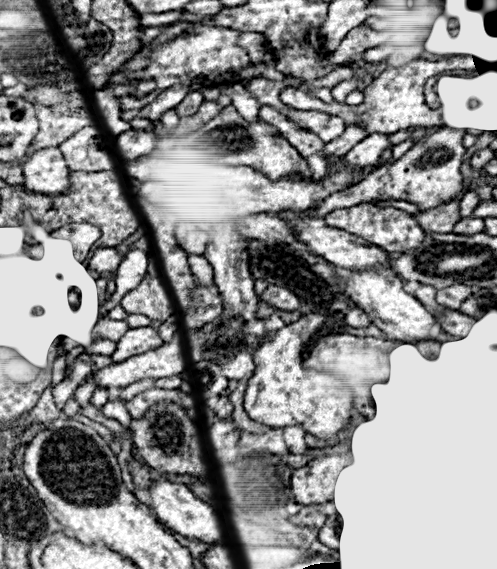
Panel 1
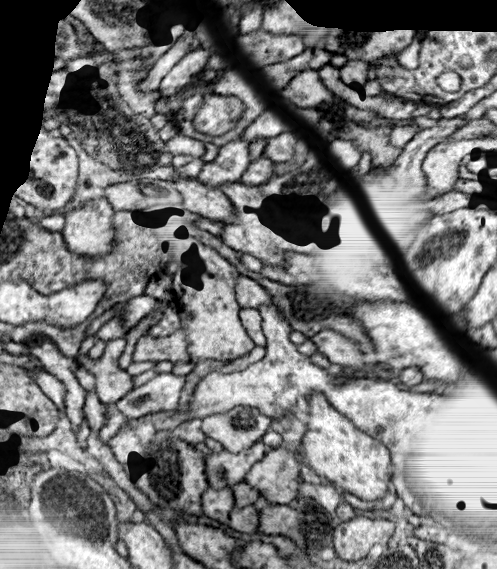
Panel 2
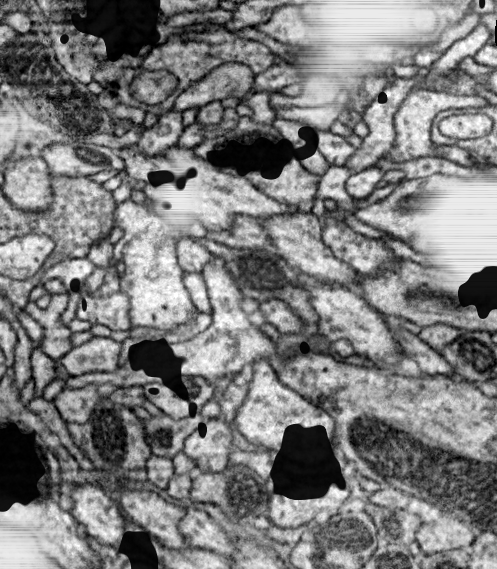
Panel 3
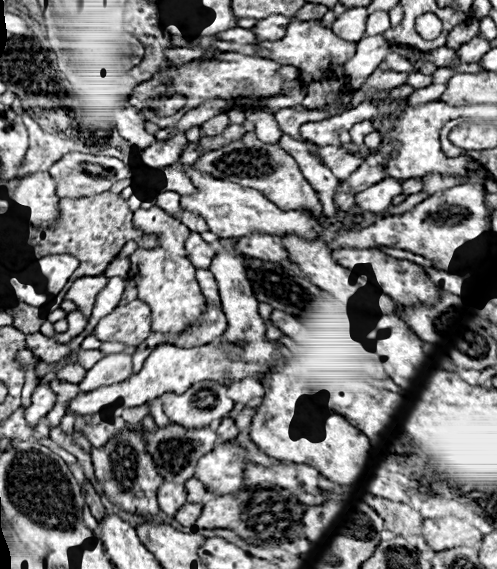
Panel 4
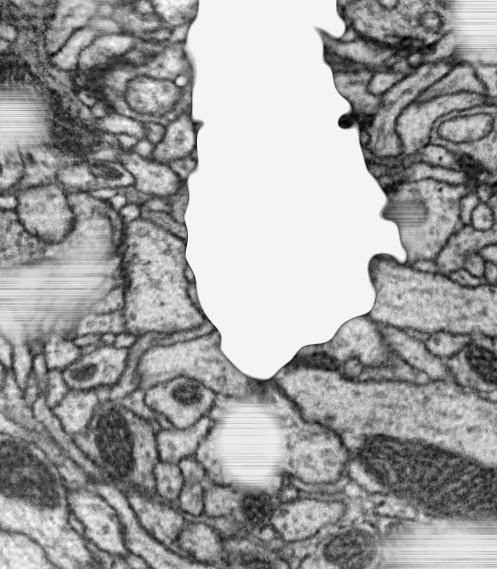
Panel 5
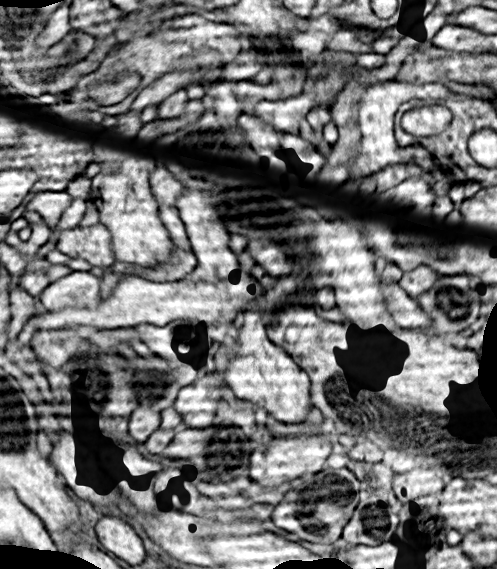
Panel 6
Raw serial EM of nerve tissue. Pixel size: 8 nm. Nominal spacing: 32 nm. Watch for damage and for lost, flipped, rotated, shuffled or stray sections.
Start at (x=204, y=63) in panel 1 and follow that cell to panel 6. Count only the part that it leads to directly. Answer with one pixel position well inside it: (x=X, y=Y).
(x=161, y=51)

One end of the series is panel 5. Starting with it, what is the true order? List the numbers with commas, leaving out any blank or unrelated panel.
5, 2, 3, 6, 4, 1

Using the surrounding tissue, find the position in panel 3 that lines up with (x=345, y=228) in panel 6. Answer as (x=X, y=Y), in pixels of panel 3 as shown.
(x=348, y=295)

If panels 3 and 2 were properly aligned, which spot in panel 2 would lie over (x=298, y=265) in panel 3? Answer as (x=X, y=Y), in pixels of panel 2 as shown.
(x=356, y=295)

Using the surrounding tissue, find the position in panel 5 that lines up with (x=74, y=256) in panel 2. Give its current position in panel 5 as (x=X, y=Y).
(x=29, y=233)

